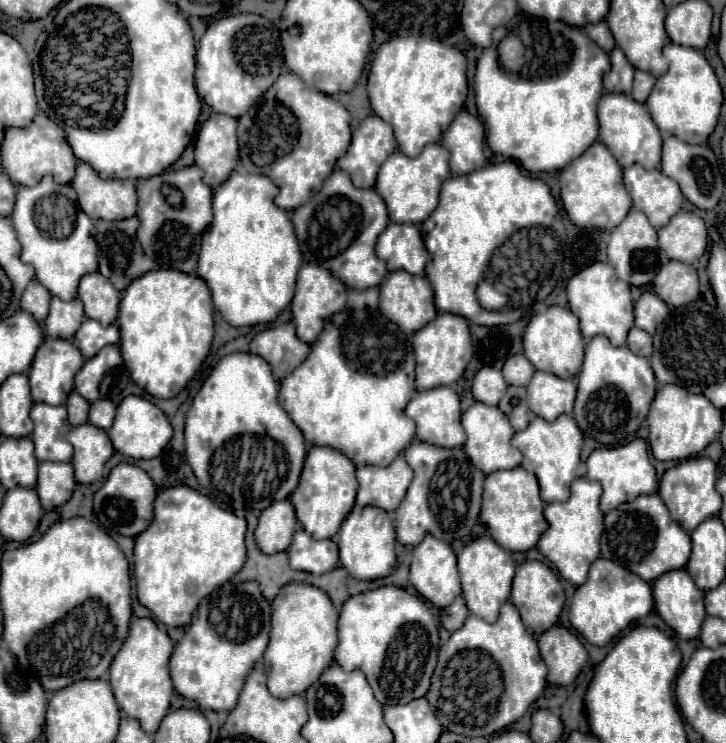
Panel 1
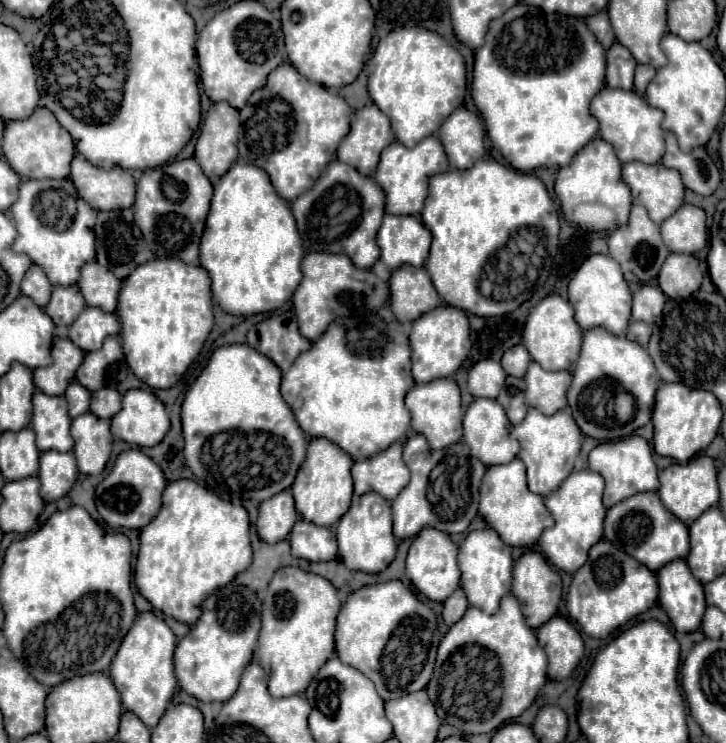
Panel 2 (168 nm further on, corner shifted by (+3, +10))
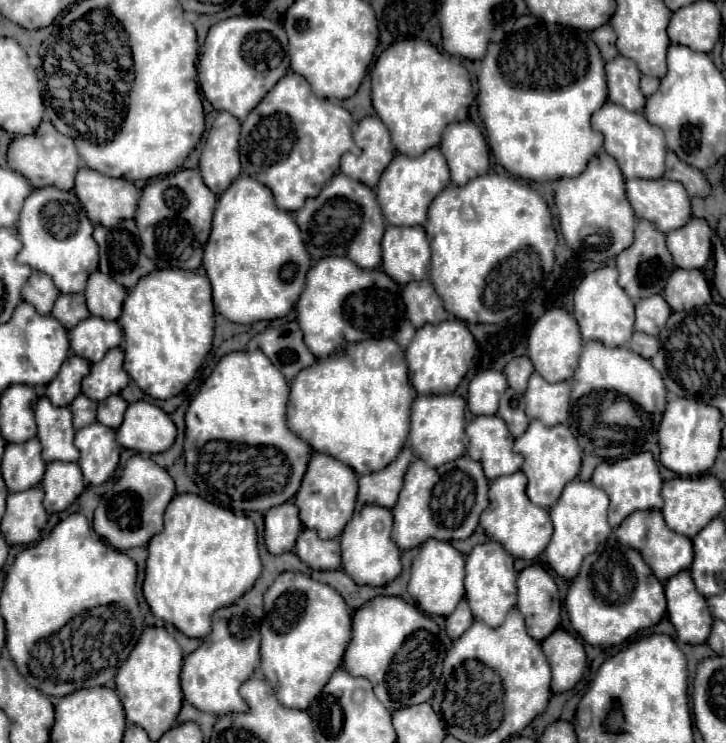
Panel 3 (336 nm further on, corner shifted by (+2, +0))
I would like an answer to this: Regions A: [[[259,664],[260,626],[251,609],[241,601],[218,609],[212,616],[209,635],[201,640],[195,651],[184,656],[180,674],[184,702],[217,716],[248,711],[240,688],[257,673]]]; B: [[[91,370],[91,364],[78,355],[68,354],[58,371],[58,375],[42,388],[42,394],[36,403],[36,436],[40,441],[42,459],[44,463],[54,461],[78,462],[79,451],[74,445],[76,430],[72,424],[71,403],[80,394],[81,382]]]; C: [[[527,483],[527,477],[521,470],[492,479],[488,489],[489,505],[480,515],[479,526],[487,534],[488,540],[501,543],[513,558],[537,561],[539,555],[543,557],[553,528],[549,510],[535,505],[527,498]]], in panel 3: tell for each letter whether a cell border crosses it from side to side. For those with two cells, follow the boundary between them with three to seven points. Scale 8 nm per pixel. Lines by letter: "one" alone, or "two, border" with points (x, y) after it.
A: one
B: two, border (41, 394), (55, 406), (69, 406)
C: one

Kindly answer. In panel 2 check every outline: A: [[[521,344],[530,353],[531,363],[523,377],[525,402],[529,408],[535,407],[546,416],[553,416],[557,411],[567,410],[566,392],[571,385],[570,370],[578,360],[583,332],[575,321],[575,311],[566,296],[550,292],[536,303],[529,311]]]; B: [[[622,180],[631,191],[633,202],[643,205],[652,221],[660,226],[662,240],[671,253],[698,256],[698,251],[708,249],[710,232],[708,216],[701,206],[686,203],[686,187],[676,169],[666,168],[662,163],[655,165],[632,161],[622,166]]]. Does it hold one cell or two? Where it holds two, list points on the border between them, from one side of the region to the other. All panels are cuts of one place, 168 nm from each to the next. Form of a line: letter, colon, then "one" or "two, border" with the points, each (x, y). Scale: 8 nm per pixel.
A: two, border (531, 360), (538, 362), (545, 369), (567, 369), (569, 371)
B: two, border (685, 203), (672, 215), (660, 225)

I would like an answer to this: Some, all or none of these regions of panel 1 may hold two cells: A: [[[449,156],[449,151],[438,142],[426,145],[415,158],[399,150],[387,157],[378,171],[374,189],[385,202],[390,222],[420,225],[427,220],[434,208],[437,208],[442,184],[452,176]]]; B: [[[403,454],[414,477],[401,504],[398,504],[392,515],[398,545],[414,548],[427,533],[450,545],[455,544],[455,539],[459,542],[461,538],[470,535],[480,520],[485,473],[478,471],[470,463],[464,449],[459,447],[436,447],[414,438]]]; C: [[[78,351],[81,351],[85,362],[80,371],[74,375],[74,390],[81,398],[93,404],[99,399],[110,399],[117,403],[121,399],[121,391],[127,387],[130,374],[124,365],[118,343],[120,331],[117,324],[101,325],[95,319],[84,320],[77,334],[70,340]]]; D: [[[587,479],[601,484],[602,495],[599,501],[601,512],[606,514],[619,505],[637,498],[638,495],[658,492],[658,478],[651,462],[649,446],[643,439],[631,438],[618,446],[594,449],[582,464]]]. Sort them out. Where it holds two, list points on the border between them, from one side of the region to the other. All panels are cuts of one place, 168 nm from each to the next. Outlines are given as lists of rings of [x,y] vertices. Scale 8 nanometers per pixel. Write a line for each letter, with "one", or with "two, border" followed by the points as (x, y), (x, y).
A: one
B: one
C: two, border (117, 344), (105, 345), (85, 360)
D: one

